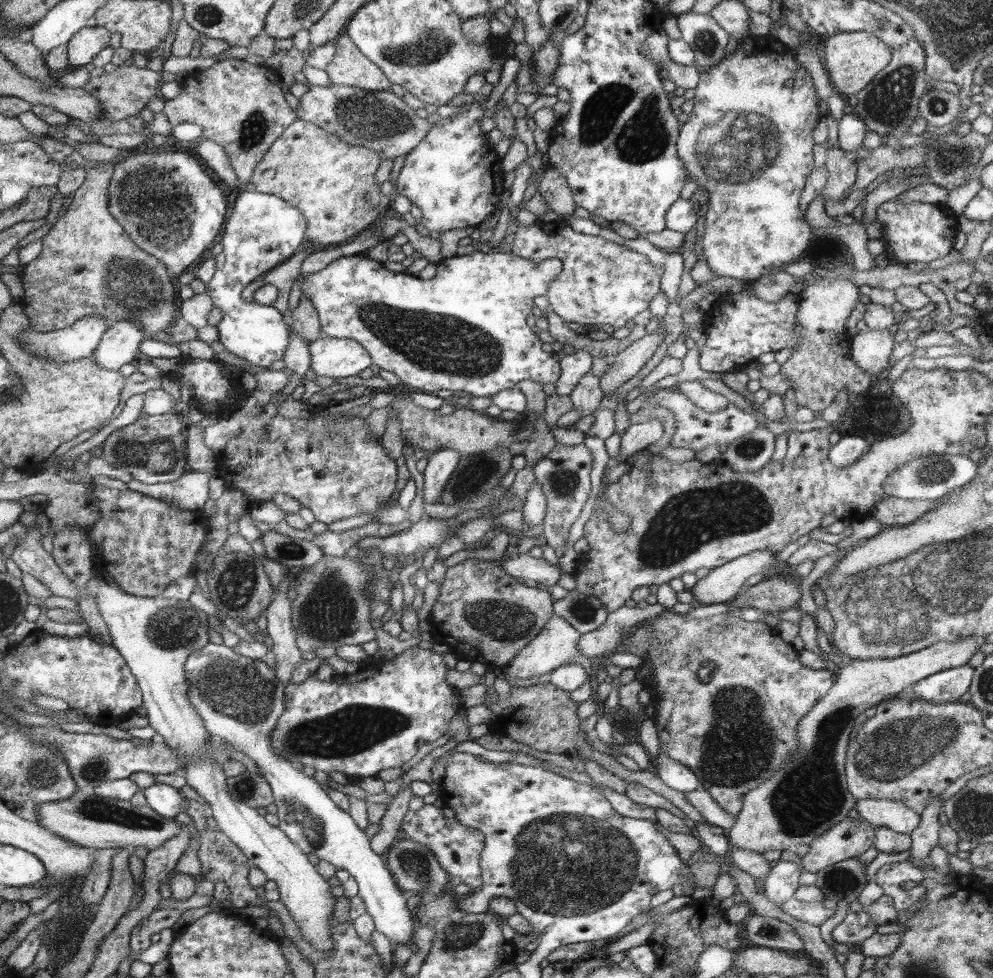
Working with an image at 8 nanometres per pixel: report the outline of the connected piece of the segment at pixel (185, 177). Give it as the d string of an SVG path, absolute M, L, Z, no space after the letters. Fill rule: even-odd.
M132 150L123 162L115 165L110 182L110 208L116 220L141 249L163 260L176 278L194 264L204 254L204 246L208 248L218 236L228 212L228 202L220 196L224 196L224 190L208 176L198 158L188 152Z

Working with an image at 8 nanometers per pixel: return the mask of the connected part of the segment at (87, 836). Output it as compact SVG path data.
M95 794L86 796L70 796L60 802L42 803L38 806L38 825L52 833L72 841L76 846L91 849L105 848L146 848L154 850L166 844L168 840L178 836L180 821L158 814L148 805L134 806L130 801L104 798Z

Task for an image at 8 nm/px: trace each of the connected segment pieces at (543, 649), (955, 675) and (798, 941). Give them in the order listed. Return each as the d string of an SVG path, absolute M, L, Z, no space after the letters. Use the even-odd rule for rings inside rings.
M554 614L550 621L547 622L547 627L540 632L536 639L527 645L508 663L508 666L502 668L503 672L514 676L514 678L522 678L522 680L530 680L532 678L544 678L558 667L563 667L566 664L576 664L578 666L590 667L594 665L593 661L586 655L582 655L579 651L579 641L582 639L582 634L570 624L566 618Z
M966 663L958 668L930 675L914 685L914 694L916 698L933 703L959 701L960 697L969 691L973 674L974 668Z
M750 913L744 922L744 930L752 945L792 952L804 950L804 940L793 926L782 920Z

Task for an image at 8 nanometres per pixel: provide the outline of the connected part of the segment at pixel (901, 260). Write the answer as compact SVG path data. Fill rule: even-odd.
M894 200L882 203L876 210L878 220L884 227L886 254L890 262L907 266L909 262L932 262L946 256L952 250L952 240L958 232L956 218L948 206L940 208L931 203L913 201L900 203Z

